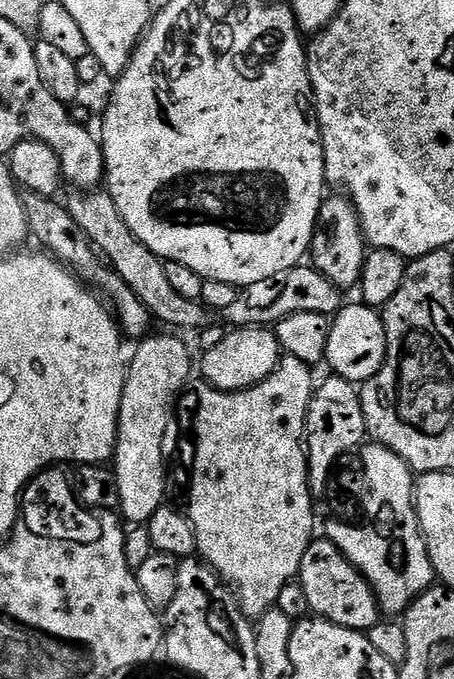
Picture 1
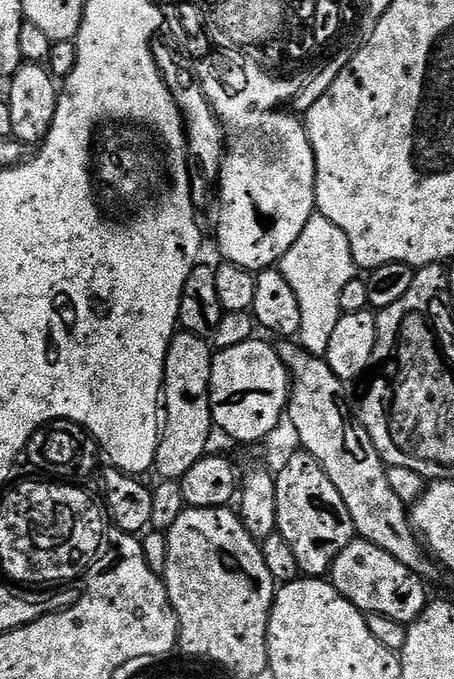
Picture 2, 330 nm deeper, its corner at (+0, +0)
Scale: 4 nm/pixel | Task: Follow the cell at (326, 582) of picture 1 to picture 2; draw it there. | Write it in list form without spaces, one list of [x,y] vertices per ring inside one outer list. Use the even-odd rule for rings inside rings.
[[[352,539],[334,558],[330,573],[330,582],[354,605],[354,607],[369,616],[382,614],[386,618],[394,618],[394,622],[402,625],[413,624],[420,619],[422,610],[430,603],[430,595],[424,589],[425,581],[414,570],[402,566],[398,558],[390,558],[386,550],[378,550],[369,540]]]

